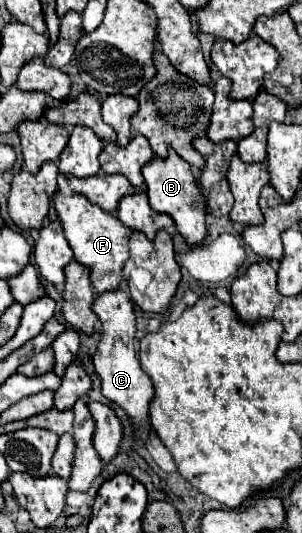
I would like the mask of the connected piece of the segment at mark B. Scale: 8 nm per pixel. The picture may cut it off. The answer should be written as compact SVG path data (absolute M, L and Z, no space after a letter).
M169 152L167 158L159 158L155 156L153 162L145 164L143 168L143 178L145 178L145 186L147 186L147 196L149 196L149 204L157 210L157 212L165 212L175 220L177 232L189 242L201 242L207 234L207 212L205 212L205 200L201 196L201 190L195 182L195 176L191 172L191 166L181 160L181 156L177 156L175 152Z

